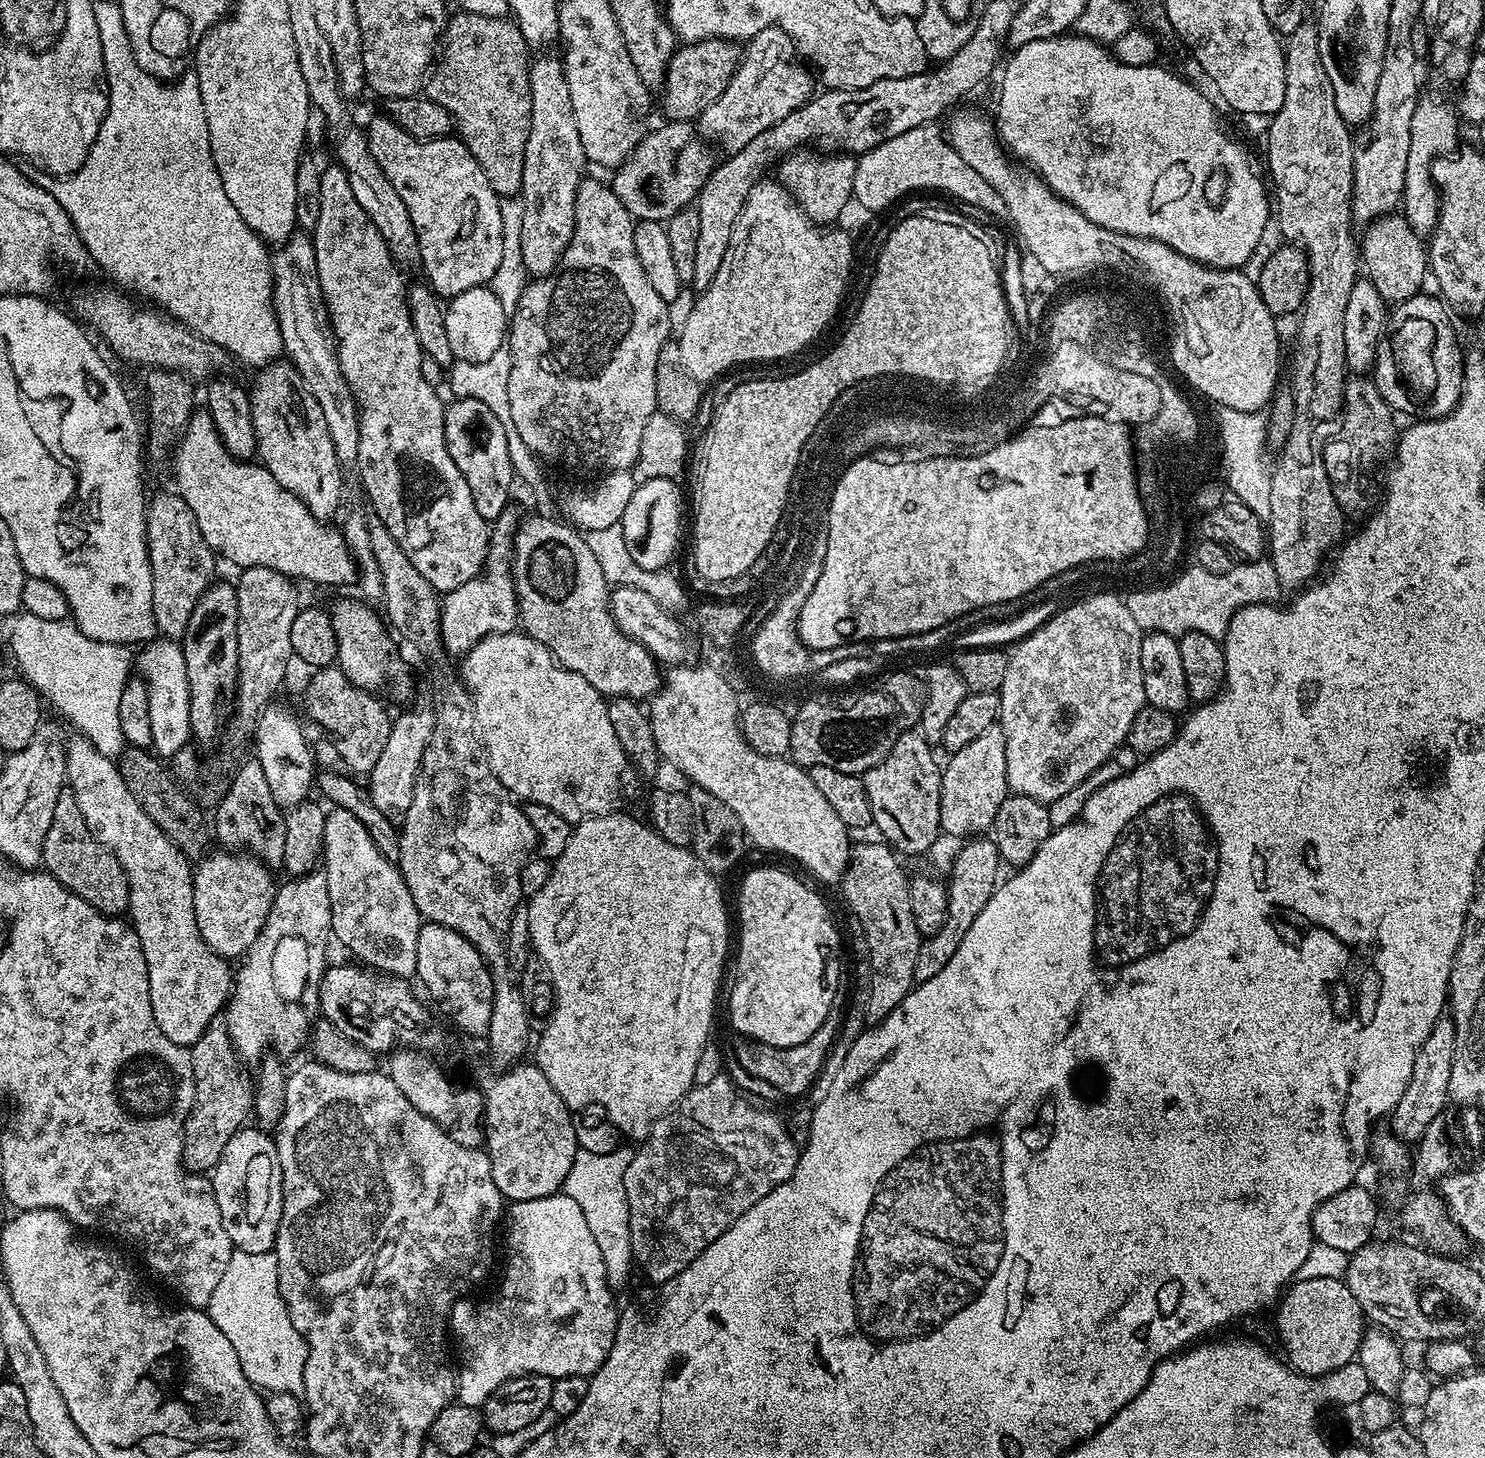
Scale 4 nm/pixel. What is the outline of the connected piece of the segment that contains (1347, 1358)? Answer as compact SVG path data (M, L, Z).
M1297 1279L1285 1289L1277 1303L1275 1312L1278 1338L1285 1352L1283 1355L1289 1367L1296 1369L1297 1372L1301 1372L1304 1376L1324 1376L1327 1372L1338 1370L1357 1359L1360 1343L1366 1331L1366 1317L1364 1308L1358 1306L1358 1298L1354 1298L1354 1294L1350 1294L1343 1279Z

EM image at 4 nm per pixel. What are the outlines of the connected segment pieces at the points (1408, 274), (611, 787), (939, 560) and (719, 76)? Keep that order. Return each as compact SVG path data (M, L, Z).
M1403 214L1379 216L1363 229L1363 238L1358 248L1362 253L1362 268L1366 279L1382 294L1385 305L1405 304L1410 298L1421 295L1424 275L1429 275L1428 253L1421 237L1408 225Z
M520 630L493 632L491 636L482 638L471 650L464 653L462 663L464 665L458 668L458 672L462 677L463 687L467 688L468 693L472 695L474 710L476 711L476 726L484 749L488 752L492 774L500 779L502 786L507 788L513 797L529 804L550 806L550 810L562 814L562 818L569 820L573 826L582 820L590 819L591 816L601 816L603 812L611 812L619 805L616 803L619 802L624 788L630 787L635 780L638 780L638 773L632 767L632 761L629 760L622 742L618 742L618 734L614 734L614 726L610 726L610 714L605 697L601 696L598 690L594 690L594 686L590 686L590 682L586 682L586 678L582 678L570 671L569 668L563 668L562 665L557 664L556 659L550 654L550 650L546 650L546 646L542 646L534 637Z
M1076 416L1073 420L1062 421L1061 424L1044 424L1041 428L1032 427L1033 426L1025 427L1023 430L1008 437L1007 440L1002 441L1000 445L986 450L985 453L978 454L977 456L961 456L956 462L949 462L945 457L930 457L920 461L887 462L884 465L873 458L856 458L852 460L852 462L844 468L842 473L840 473L830 503L826 508L826 511L828 510L828 525L826 525L828 534L828 541L826 542L826 562L822 566L822 574L818 574L818 582L814 582L814 590L810 590L810 598L806 598L806 606L802 606L802 614L798 618L796 632L800 636L801 645L803 645L805 649L818 652L826 650L827 648L842 646L849 641L873 642L880 639L898 639L901 636L922 634L923 632L934 630L935 627L942 626L947 620L958 618L960 615L964 615L975 608L990 606L991 603L1007 602L1007 600L1020 598L1022 595L1029 594L1029 592L1035 588L1042 587L1047 579L1054 578L1056 574L1070 570L1071 567L1076 567L1079 564L1086 564L1096 560L1108 560L1111 562L1121 560L1121 562L1124 562L1143 552L1150 540L1150 525L1148 512L1144 508L1143 498L1137 488L1134 436L1130 428L1128 430L1127 426L1120 420L1103 420L1100 416Z
M694 40L688 43L685 43L683 46L677 47L676 53L670 58L668 63L668 69L664 75L664 83L662 85L662 93L664 92L664 97L661 98L660 104L664 107L665 117L668 120L686 120L689 122L695 121L699 117L700 113L706 110L706 106L710 106L713 102L718 99L722 94L722 90L726 90L726 86L730 82L730 78L733 74L736 73L736 68L740 65L740 58L742 55L742 48L739 43L735 40Z

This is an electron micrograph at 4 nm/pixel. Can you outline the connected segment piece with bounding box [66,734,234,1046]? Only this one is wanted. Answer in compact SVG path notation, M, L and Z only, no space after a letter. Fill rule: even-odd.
M79 734L73 735L73 737L73 740L71 741L69 739L66 744L66 751L68 753L68 775L66 777L66 784L70 791L76 796L78 810L82 810L82 818L86 818L86 826L91 830L93 837L97 842L104 845L104 847L109 848L114 854L114 858L118 858L118 862L122 866L122 870L128 879L128 889L130 890L130 898L128 899L130 923L138 934L140 945L146 958L148 977L150 978L150 1006L154 1010L154 1022L158 1022L158 1030L162 1030L162 1034L166 1034L166 1038L170 1038L170 1042L191 1046L194 1042L198 1042L198 1038L202 1038L206 1026L210 1026L210 1022L217 1019L217 1017L221 1015L222 1009L227 1005L230 999L230 993L234 987L233 969L231 967L228 969L229 961L225 959L225 957L219 956L214 950L210 950L210 946L206 944L202 938L202 934L198 930L196 904L192 901L192 874L194 868L189 859L177 848L174 841L164 835L164 832L150 820L146 812L142 810L138 802L134 800L134 795L130 794L130 791L127 790L126 782L122 780L122 775L119 774L117 761L111 756L102 755L86 737Z

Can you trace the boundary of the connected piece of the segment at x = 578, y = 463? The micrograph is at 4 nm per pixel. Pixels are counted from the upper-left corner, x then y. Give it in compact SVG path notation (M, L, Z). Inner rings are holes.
M581 179L576 194L576 221L574 222L574 234L570 238L570 242L566 246L564 252L560 256L560 262L555 271L548 273L547 276L541 276L533 279L531 282L525 283L524 289L520 296L515 297L514 304L516 309L512 308L510 312L510 323L507 325L506 347L510 354L510 382L508 383L508 393L510 394L510 418L514 418L514 427L518 430L518 435L522 437L522 442L526 442L526 446L532 452L532 455L541 461L549 464L565 464L568 468L589 468L592 474L603 474L607 472L618 472L624 469L631 469L632 463L638 458L638 446L642 442L642 429L645 428L646 422L650 422L650 418L658 411L655 396L655 366L658 363L658 352L662 346L670 338L668 332L668 308L669 301L663 300L658 294L658 290L654 290L654 286L650 286L646 274L642 270L642 262L638 262L638 254L634 250L634 217L626 210L626 206L622 206L622 202L618 198L618 194L614 194L614 190L607 183L604 184L600 180Z

